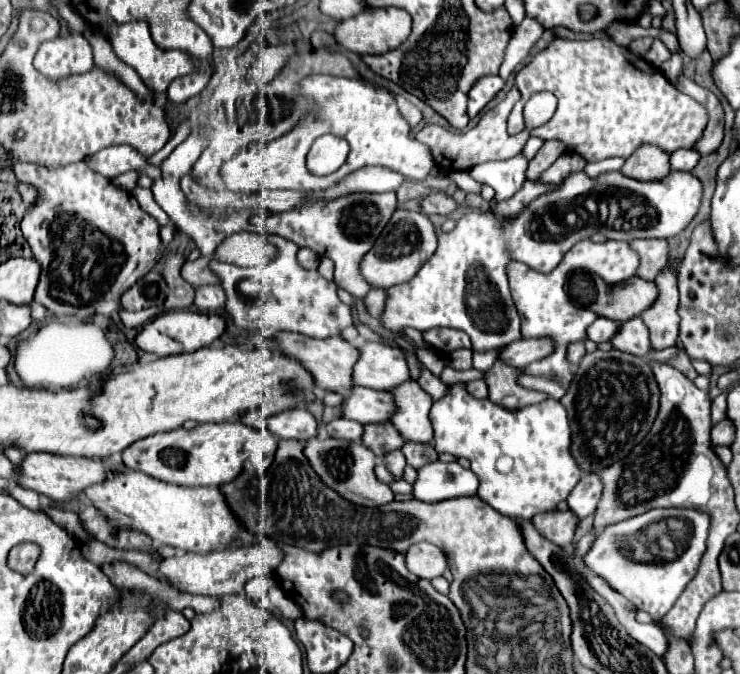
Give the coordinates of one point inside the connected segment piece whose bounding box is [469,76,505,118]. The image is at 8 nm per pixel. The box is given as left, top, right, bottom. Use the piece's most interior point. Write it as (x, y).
(484, 90)

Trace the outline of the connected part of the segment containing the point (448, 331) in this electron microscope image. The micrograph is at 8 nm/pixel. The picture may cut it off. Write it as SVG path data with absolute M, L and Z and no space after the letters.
M433 328L433 330L425 330L421 334L423 334L423 340L429 344L429 348L435 350L441 358L449 356L453 350L471 348L469 336L455 328Z

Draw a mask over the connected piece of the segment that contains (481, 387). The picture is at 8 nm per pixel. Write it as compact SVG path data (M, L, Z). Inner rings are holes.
M483 380L467 382L466 389L473 398L487 398L487 384Z

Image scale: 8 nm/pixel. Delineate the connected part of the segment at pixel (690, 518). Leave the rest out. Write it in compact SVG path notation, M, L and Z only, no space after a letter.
M655 508L641 516L633 516L619 524L605 528L595 540L593 548L585 554L585 564L591 572L605 578L617 592L621 592L627 600L631 600L637 610L645 610L659 622L675 600L681 596L689 580L695 576L701 556L705 554L705 542L709 536L709 514L687 508Z

